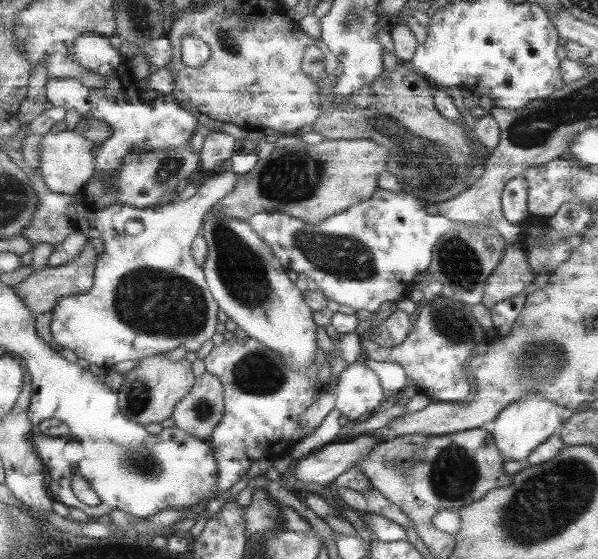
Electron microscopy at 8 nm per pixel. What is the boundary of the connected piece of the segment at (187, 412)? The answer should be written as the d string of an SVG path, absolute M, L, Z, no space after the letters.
M210 371L197 378L190 394L173 412L175 427L194 438L211 441L225 417L225 383Z

